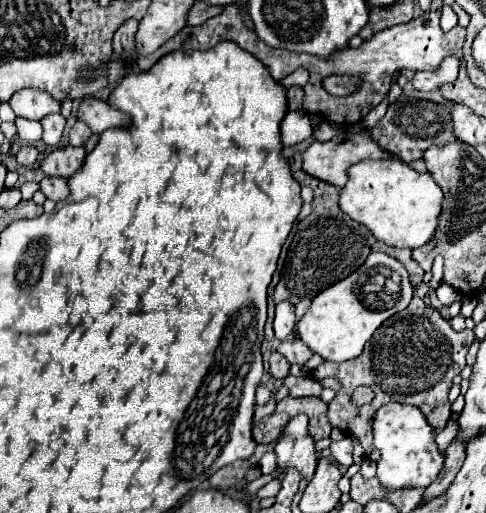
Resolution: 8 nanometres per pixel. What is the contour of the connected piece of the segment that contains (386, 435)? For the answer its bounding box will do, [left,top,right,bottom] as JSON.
[372,402,446,490]

